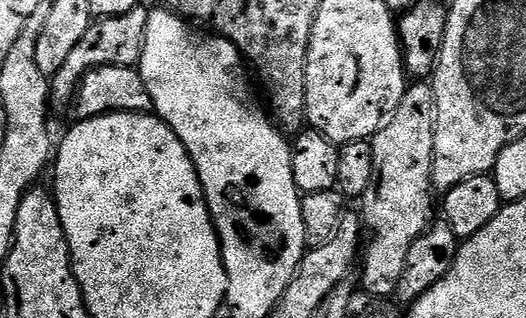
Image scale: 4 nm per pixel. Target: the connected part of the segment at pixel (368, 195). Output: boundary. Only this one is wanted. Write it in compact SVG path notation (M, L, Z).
M416 82L409 87L402 98L398 110L388 119L388 125L379 128L370 143L374 150L374 178L362 197L364 212L362 220L373 232L372 241L367 241L366 251L362 256L364 269L360 272L359 283L363 291L370 296L392 298L396 295L396 287L406 270L406 258L410 254L410 246L414 246L417 238L433 223L432 217L432 160L434 154L434 134L436 133L436 99L431 83Z

